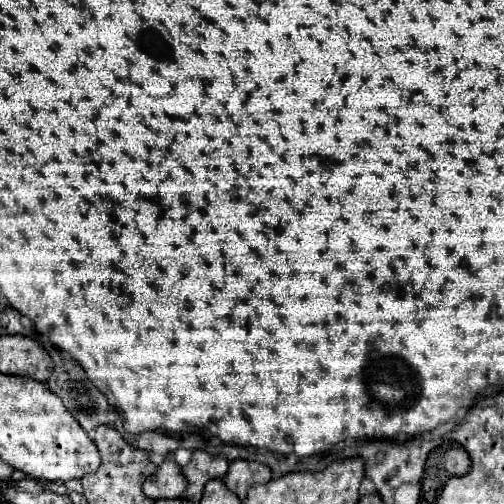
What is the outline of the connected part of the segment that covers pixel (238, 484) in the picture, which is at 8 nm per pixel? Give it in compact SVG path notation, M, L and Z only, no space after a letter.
M233 460L227 476L223 478L227 488L233 490L241 500L247 498L247 490L251 484L265 484L271 480L271 468L259 462L249 460Z

